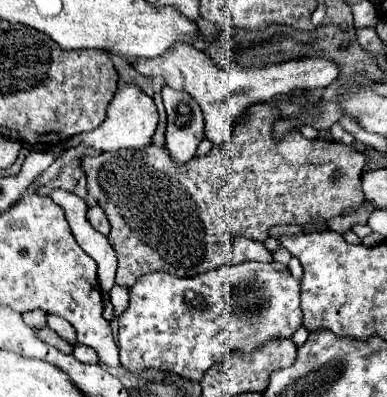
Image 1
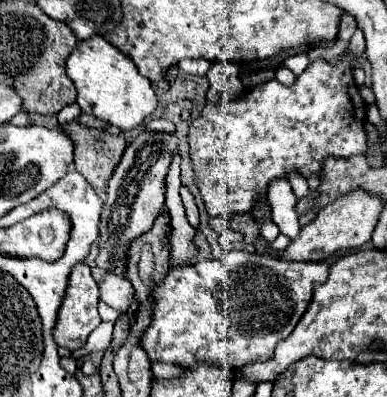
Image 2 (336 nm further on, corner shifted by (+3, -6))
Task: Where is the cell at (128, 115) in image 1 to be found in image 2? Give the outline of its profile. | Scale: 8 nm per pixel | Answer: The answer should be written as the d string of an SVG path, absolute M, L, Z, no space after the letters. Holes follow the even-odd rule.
M105 37L79 41L77 49L67 59L67 75L75 83L77 103L83 113L95 115L109 127L119 127L123 133L141 125L157 109L157 97L151 83L139 75L127 55L121 55Z

